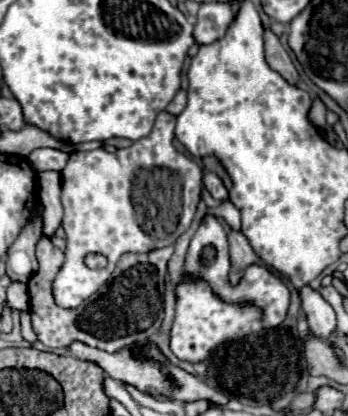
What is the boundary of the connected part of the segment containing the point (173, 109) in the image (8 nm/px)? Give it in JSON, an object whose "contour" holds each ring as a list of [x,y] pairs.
{"contour":[[[180,89],[180,91],[176,93],[176,97],[170,101],[170,105],[166,107],[166,111],[172,113],[172,115],[178,115],[184,107],[186,107],[186,91]]]}

